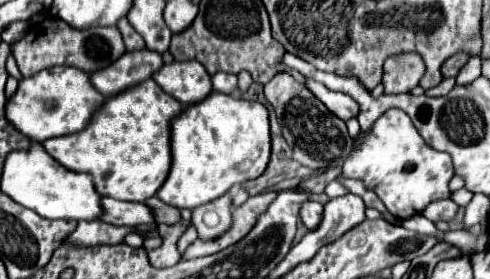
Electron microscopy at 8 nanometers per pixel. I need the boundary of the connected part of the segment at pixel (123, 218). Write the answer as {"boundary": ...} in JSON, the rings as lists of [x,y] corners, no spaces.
{"boundary":[[[102,198],[102,206],[106,210],[102,220],[114,226],[138,226],[154,222],[154,214],[150,212],[150,208],[140,202],[120,202],[114,198]]]}

